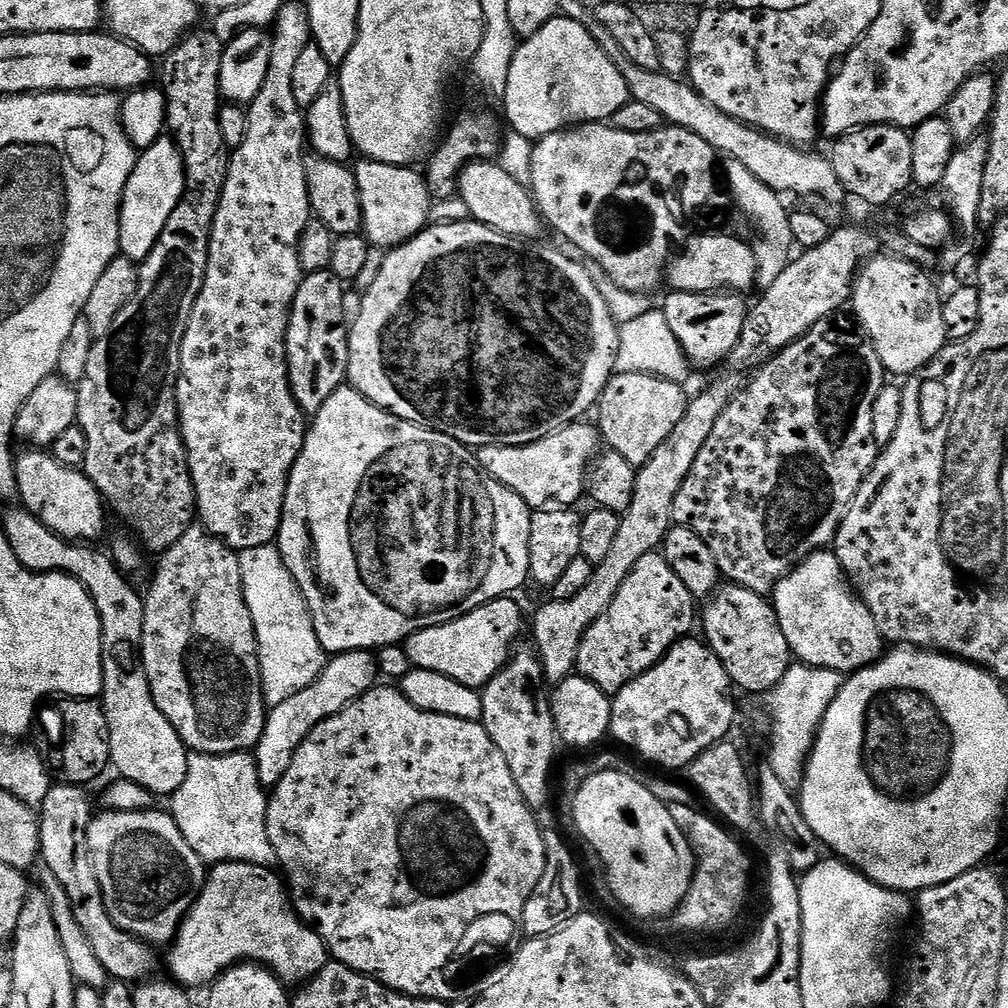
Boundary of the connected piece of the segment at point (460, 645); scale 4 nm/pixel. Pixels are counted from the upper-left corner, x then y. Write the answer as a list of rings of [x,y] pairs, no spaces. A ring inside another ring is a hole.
[[[512,598],[491,600],[456,620],[418,630],[403,645],[412,667],[434,670],[462,682],[462,686],[483,689],[508,663],[520,631],[523,628],[525,631],[526,616],[524,620],[523,610],[514,601]]]

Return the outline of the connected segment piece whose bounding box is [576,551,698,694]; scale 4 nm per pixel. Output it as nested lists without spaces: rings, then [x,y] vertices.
[[[659,551],[646,554],[646,558],[638,561],[638,566],[630,570],[630,578],[622,582],[622,590],[614,594],[614,602],[586,630],[582,638],[582,646],[578,646],[578,662],[576,672],[585,676],[594,686],[602,691],[615,694],[622,690],[634,678],[638,678],[646,670],[650,670],[669,652],[672,645],[689,635],[692,623],[698,620],[698,600],[686,590],[686,585],[678,579],[678,574],[670,570]]]

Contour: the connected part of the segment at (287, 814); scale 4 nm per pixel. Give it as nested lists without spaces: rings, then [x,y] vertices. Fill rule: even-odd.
[[[384,687],[388,688],[371,688],[362,698],[314,726],[302,746],[298,746],[290,770],[282,774],[268,798],[266,830],[270,834],[270,846],[274,846],[279,867],[284,867],[283,875],[297,916],[322,937],[335,963],[372,976],[387,988],[405,992],[407,996],[445,1002],[473,1001],[497,980],[502,966],[518,947],[522,936],[522,910],[544,873],[548,857],[544,832],[536,821],[537,813],[522,798],[514,774],[510,774],[510,766],[506,766],[506,758],[502,758],[502,750],[494,746],[483,723],[418,710],[414,702],[400,693],[399,687]]]

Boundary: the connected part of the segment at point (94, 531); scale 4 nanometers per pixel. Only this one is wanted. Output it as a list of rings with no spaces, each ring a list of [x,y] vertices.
[[[24,450],[15,457],[16,462],[16,490],[21,505],[32,516],[39,516],[40,520],[54,534],[58,534],[63,540],[73,542],[96,542],[96,539],[104,532],[104,512],[106,513],[106,501],[100,492],[78,468],[62,466],[48,450]]]

